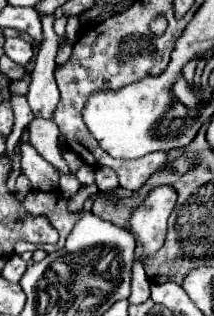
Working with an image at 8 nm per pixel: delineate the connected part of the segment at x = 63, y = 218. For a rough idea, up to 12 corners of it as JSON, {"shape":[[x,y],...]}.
{"shape":[[30,191],[22,207],[30,215],[44,215],[60,233],[52,253],[64,247],[68,233],[82,213],[68,213],[58,193]]}

